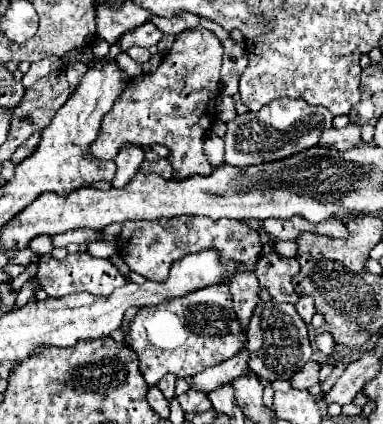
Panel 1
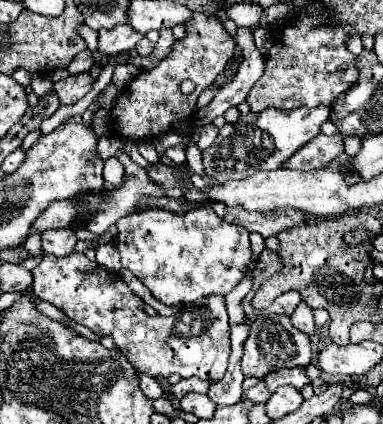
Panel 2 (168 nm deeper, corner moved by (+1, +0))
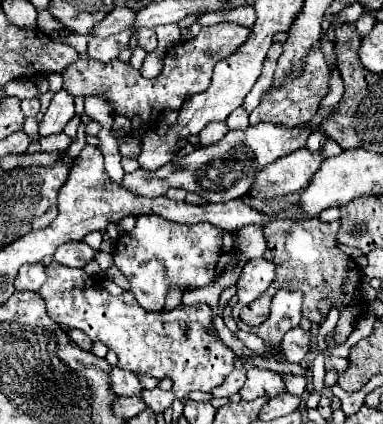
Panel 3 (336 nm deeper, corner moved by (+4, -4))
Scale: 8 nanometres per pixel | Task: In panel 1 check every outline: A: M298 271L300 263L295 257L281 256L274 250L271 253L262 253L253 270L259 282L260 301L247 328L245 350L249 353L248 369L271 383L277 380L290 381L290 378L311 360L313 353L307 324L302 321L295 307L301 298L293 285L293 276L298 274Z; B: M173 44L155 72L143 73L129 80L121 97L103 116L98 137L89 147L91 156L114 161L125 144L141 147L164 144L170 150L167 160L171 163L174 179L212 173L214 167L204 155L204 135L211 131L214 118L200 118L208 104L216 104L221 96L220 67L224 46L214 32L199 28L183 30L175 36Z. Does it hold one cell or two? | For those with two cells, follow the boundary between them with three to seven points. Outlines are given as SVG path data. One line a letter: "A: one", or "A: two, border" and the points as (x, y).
A: two, border (260, 301), (271, 300), (288, 302), (294, 305)
B: one

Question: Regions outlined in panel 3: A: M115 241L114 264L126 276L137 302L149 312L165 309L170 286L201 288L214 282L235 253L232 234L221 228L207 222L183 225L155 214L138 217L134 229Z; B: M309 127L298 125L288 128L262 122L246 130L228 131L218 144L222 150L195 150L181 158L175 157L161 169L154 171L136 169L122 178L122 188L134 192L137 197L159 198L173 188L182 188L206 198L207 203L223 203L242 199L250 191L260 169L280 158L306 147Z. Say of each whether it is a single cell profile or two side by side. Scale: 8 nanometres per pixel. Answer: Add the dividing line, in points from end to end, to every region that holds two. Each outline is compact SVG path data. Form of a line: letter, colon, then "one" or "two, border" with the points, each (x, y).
A: one
B: one

